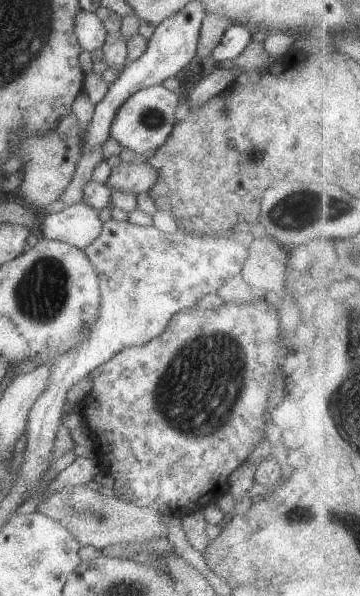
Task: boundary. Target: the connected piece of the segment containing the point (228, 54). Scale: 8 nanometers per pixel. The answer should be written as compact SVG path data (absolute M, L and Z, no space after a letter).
M231 23L223 31L221 38L211 51L211 56L216 65L223 62L223 60L233 60L245 48L245 45L252 40L252 34L253 30L249 27Z

